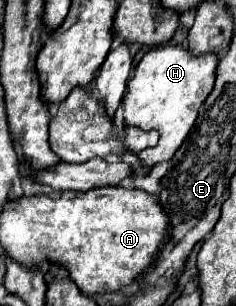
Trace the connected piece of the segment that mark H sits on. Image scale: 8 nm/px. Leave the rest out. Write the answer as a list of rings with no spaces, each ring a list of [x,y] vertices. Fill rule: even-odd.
[[[162,44],[158,48],[152,48],[138,62],[124,96],[124,106],[126,106],[124,122],[134,124],[142,130],[156,128],[160,132],[158,146],[138,154],[142,166],[160,164],[176,154],[184,138],[190,134],[198,118],[200,106],[214,88],[216,66],[218,66],[218,56],[214,52],[196,56],[184,46],[172,46],[172,44]]]

